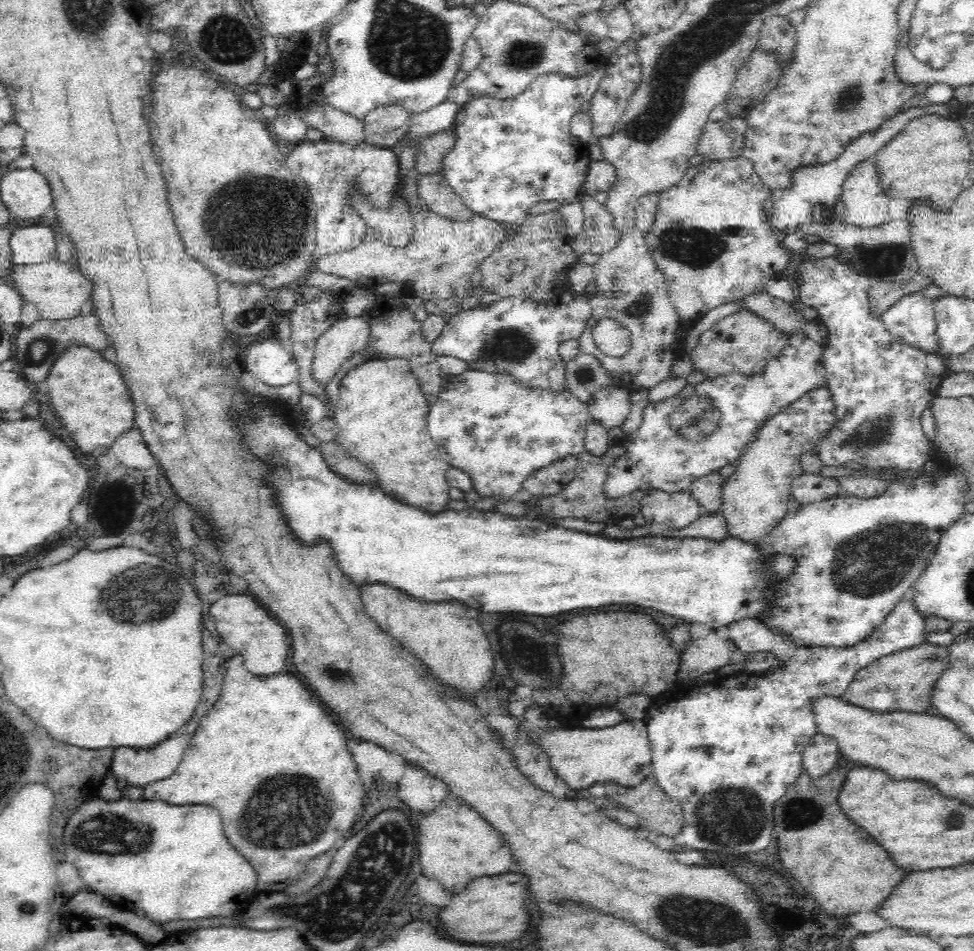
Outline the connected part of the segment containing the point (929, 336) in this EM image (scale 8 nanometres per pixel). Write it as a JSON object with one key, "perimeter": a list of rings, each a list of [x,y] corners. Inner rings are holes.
{"perimeter":[[[922,293],[904,296],[880,316],[890,335],[901,344],[937,349],[935,307]]]}

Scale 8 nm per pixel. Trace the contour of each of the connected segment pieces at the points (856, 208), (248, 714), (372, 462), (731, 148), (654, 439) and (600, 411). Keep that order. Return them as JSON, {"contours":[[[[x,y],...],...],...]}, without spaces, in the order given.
{"contours":[[[[872,161],[860,162],[842,184],[845,222],[860,228],[880,228],[888,222],[888,195],[884,194]]],[[[240,654],[232,656],[232,660],[226,660],[224,663],[226,672],[224,672],[224,684],[222,684],[220,700],[214,704],[214,708],[210,710],[210,714],[206,714],[200,720],[200,726],[198,726],[196,734],[192,736],[190,748],[186,750],[186,754],[184,754],[178,770],[173,772],[169,778],[146,784],[144,786],[144,800],[162,801],[170,804],[170,806],[188,806],[188,804],[194,804],[218,808],[220,810],[222,824],[224,824],[223,827],[226,828],[228,842],[232,842],[232,846],[236,846],[236,850],[240,850],[240,854],[246,856],[248,862],[252,862],[257,876],[257,892],[265,894],[282,893],[300,873],[306,870],[306,866],[310,864],[312,858],[316,858],[320,854],[326,854],[329,851],[334,851],[340,842],[348,836],[348,830],[352,822],[363,812],[363,804],[361,802],[367,796],[368,789],[362,784],[356,771],[356,764],[354,764],[354,760],[350,758],[350,754],[346,750],[344,734],[328,718],[328,714],[324,712],[324,708],[312,698],[312,694],[304,688],[304,684],[300,680],[296,680],[294,676],[286,676],[286,674],[276,674],[276,676],[270,676],[270,678],[256,678],[256,676],[250,674],[244,668],[243,657]]],[[[369,356],[368,360],[356,366],[350,370],[339,383],[339,400],[337,403],[337,412],[335,414],[336,425],[338,425],[338,434],[336,440],[353,456],[356,457],[360,462],[368,465],[370,470],[375,474],[378,486],[387,494],[392,496],[398,502],[406,503],[412,506],[422,509],[424,512],[432,514],[440,514],[448,509],[448,502],[450,502],[450,496],[448,490],[451,487],[448,484],[446,478],[447,470],[451,467],[445,460],[443,455],[440,454],[438,443],[432,440],[430,434],[424,432],[424,424],[426,422],[426,416],[429,414],[429,405],[427,398],[424,396],[420,385],[418,384],[417,378],[412,374],[409,362],[402,358],[392,358],[388,360],[380,360],[373,356]]],[[[726,120],[708,121],[704,125],[696,154],[708,161],[734,159],[741,156],[743,146],[743,134],[734,132]]],[[[801,330],[789,334],[788,344],[783,346],[780,354],[768,361],[760,374],[744,375],[733,373],[708,378],[695,385],[687,384],[676,394],[660,398],[660,402],[650,402],[642,412],[639,427],[628,435],[627,453],[610,463],[602,485],[603,493],[610,500],[618,500],[640,489],[647,493],[651,489],[675,493],[688,491],[691,482],[707,474],[718,473],[720,468],[734,464],[746,452],[748,444],[756,441],[762,426],[786,406],[792,405],[812,387],[825,386],[824,371],[820,353],[821,345],[808,338]]],[[[615,385],[598,387],[588,400],[590,415],[607,429],[620,427],[630,412],[631,392],[626,389],[617,391]]]]}

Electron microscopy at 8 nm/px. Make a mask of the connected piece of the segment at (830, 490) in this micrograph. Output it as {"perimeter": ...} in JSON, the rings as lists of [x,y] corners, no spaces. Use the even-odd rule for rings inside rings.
{"perimeter":[[[802,472],[789,482],[789,500],[801,505],[824,502],[842,495],[840,488],[838,478]]]}

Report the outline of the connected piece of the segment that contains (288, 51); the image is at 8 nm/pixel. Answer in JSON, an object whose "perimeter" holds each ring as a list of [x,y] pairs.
{"perimeter":[[[290,33],[289,35],[280,35],[277,40],[276,50],[280,55],[277,61],[279,80],[290,80],[295,86],[297,82],[294,79],[296,70],[306,63],[309,52],[308,40],[305,33]]]}

